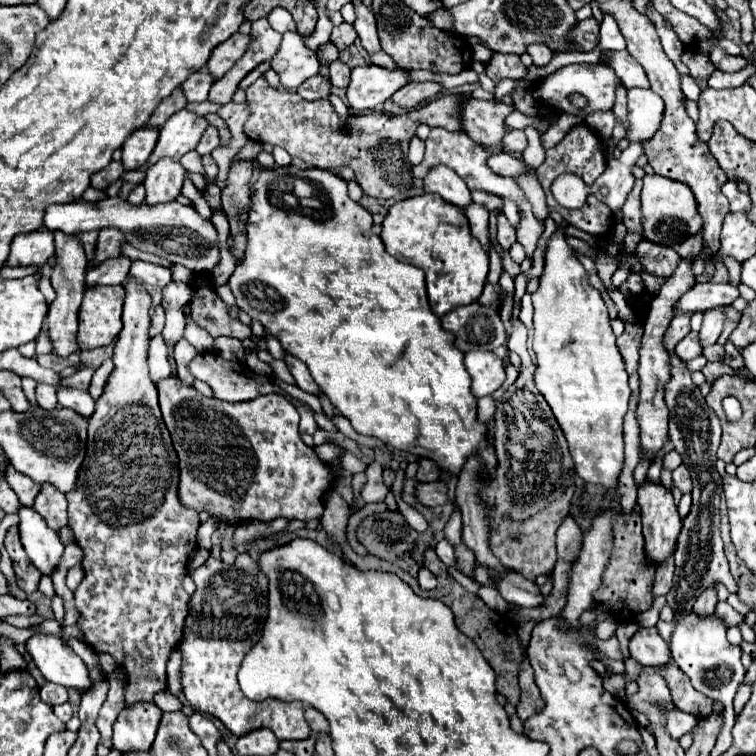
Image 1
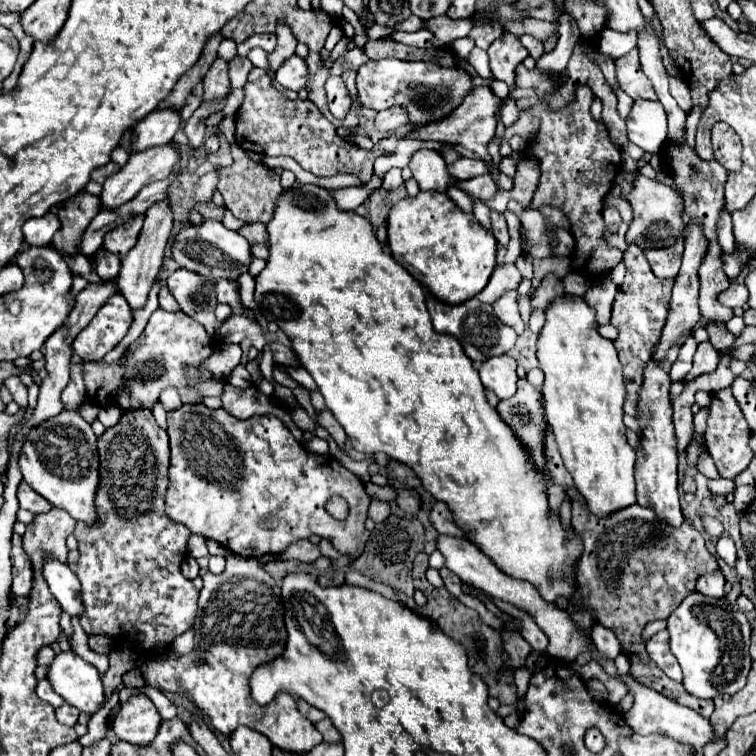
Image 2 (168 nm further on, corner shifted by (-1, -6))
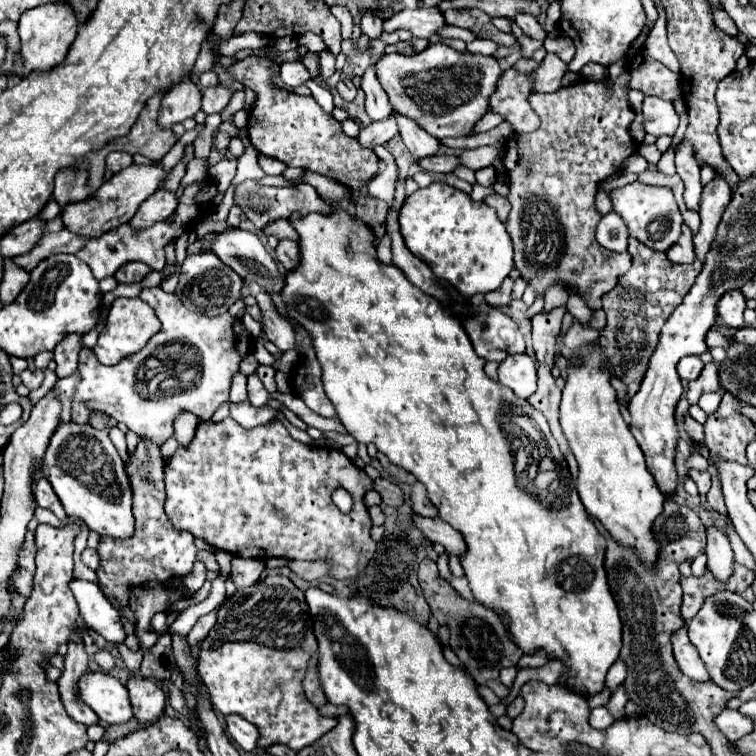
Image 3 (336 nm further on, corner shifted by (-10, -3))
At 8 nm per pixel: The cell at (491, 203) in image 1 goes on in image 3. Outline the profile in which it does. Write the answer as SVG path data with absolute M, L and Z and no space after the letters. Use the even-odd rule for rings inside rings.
M494 167L478 169L478 171L476 171L476 181L478 181L478 185L494 187L494 183L496 183L496 171L494 171Z

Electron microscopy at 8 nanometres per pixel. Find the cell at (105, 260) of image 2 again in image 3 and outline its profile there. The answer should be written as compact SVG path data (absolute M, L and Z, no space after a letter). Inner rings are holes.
M130 261L130 263L124 263L120 267L120 271L116 271L116 279L120 283L140 283L146 273L150 273L152 269L146 265L146 263L140 263L140 261Z

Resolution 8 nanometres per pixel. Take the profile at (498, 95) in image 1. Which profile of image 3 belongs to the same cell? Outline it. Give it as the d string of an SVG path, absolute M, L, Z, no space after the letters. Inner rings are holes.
M476 39L470 43L470 53L482 53L482 55L488 55L488 57L494 57L496 51L498 51L498 45L490 39Z

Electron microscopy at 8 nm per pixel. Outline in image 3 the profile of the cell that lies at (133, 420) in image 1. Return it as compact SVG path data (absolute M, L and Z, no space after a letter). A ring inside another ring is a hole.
M138 439L134 453L128 453L126 475L132 487L132 513L136 519L136 529L130 539L114 539L100 537L96 547L100 555L100 565L96 569L98 587L108 597L108 601L122 613L122 609L130 601L130 589L140 587L150 581L172 581L174 577L184 577L192 571L192 563L196 559L194 537L188 531L176 529L164 513L164 457L162 447L152 443L150 439Z

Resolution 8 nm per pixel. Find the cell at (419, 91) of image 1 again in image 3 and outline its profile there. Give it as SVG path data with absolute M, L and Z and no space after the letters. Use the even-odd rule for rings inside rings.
M390 115L382 121L370 123L368 127L362 127L360 135L358 135L358 141L360 141L360 145L372 149L374 145L382 145L382 143L390 141L396 135L398 135L398 123L396 123L394 115Z

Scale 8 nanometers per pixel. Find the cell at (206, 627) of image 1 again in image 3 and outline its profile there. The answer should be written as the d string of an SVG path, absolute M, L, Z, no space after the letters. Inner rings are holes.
M276 577L274 585L258 581L250 587L238 589L216 607L216 625L200 643L198 673L210 691L210 701L216 711L220 711L224 717L240 715L260 729L260 747L282 743L294 751L300 751L332 731L338 723L332 717L320 717L318 709L308 703L302 691L302 679L312 655L316 655L316 639L312 635L312 621L304 593L290 579Z

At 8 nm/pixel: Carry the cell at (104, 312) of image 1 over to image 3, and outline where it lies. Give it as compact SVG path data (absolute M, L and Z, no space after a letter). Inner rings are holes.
M118 297L112 303L112 307L110 307L110 313L108 313L108 319L106 319L106 327L100 333L98 343L96 343L96 347L92 351L94 351L94 355L96 355L96 359L100 363L114 365L122 357L128 357L128 355L140 351L158 329L160 329L160 319L156 317L154 309L148 303L144 303L142 299Z

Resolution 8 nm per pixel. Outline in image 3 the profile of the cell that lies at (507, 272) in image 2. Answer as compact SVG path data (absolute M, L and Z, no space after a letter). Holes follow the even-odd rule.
M506 277L504 283L496 289L496 291L490 291L486 293L486 301L492 305L492 307L504 307L504 305L510 305L512 301L512 285L514 285L514 279Z

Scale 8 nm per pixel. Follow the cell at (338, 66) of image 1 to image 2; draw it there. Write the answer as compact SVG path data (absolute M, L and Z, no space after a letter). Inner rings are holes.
M329 76L325 90L327 90L327 102L329 102L331 114L335 118L343 120L351 108L351 96L349 96L343 80L339 76Z

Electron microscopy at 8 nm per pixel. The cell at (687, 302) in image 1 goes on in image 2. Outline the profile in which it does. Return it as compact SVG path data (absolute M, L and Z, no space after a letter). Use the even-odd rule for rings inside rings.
M731 284L731 286L719 296L719 300L721 300L723 304L731 306L731 308L743 306L743 304L747 302L747 288L745 288L745 284Z

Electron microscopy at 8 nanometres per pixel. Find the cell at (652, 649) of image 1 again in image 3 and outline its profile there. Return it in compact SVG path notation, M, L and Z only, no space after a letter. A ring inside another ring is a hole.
M680 627L678 631L674 631L670 641L672 641L672 651L678 663L678 669L694 681L708 681L708 671L700 661L696 647L686 637L686 627Z

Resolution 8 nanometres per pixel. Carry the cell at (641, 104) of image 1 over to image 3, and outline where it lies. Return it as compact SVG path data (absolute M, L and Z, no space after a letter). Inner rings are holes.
M646 97L642 105L644 113L644 131L654 137L674 135L678 129L678 115L670 101Z

